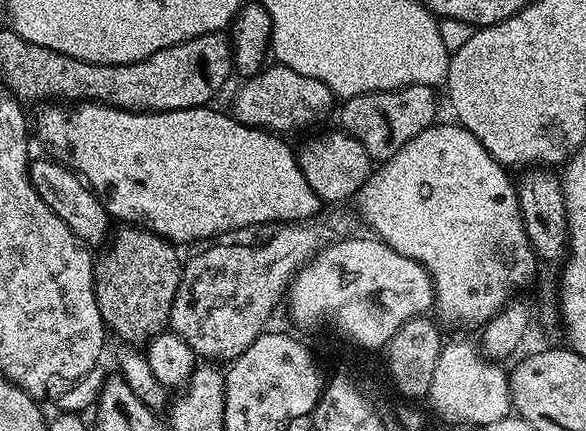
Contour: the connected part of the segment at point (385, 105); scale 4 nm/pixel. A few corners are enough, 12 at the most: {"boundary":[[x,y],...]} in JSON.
{"boundary":[[430,85],[354,95],[339,128],[387,159],[437,120]]}

